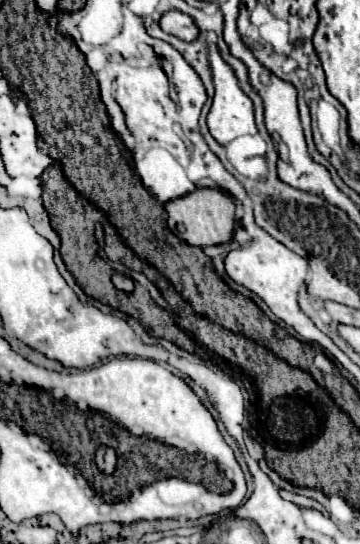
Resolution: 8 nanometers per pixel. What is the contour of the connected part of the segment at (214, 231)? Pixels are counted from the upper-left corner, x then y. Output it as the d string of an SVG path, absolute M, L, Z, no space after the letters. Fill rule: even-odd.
M198 188L178 200L172 200L166 204L166 210L170 214L170 226L174 226L174 234L182 238L184 242L192 246L214 246L214 244L226 244L234 238L236 228L236 204L230 194L222 190L212 188Z

